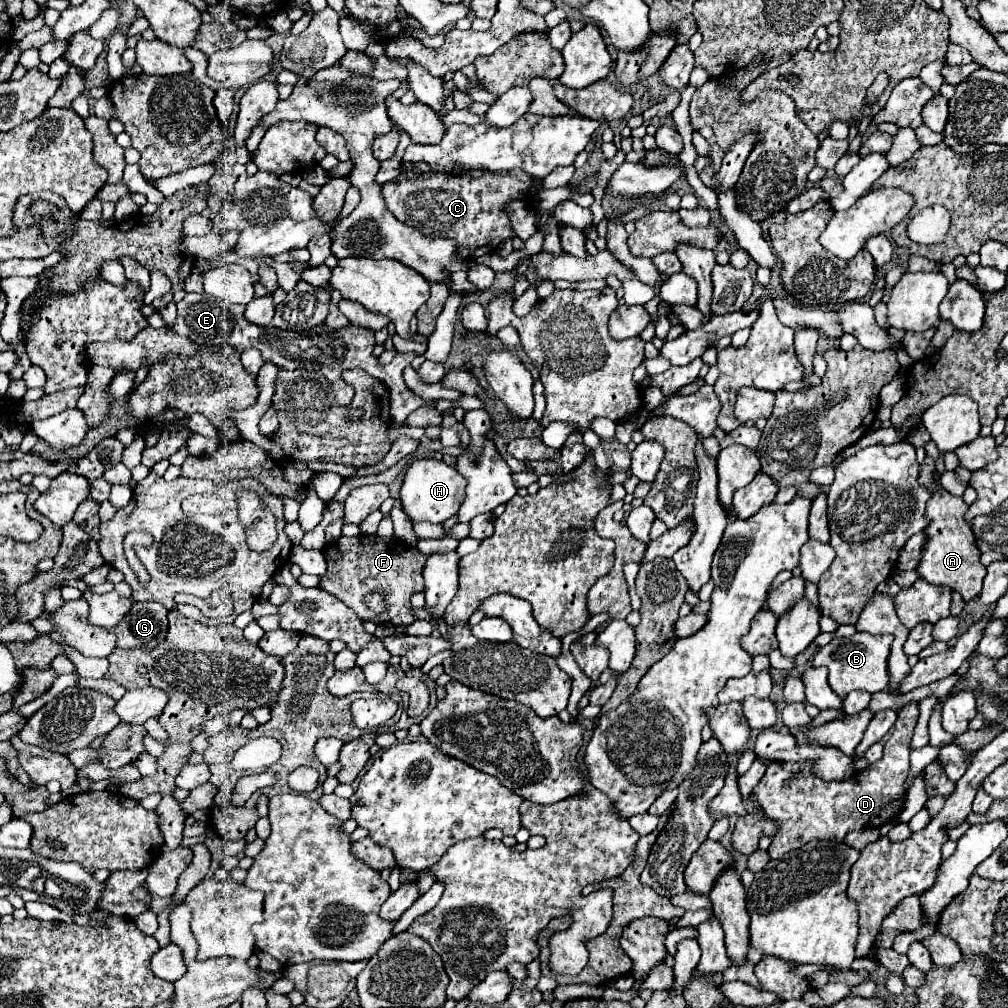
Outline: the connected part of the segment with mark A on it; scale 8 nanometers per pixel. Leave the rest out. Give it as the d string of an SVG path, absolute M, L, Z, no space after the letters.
M925 455L925 461L921 463L921 477L919 483L931 493L931 499L927 501L925 517L929 519L929 525L925 527L925 541L921 549L921 561L917 565L919 577L927 579L933 585L947 585L963 595L965 601L973 599L981 591L981 583L985 577L985 567L979 561L979 549L975 547L975 537L971 531L971 525L965 521L967 503L963 497L955 497L949 491L945 491L939 483L935 483L935 461Z

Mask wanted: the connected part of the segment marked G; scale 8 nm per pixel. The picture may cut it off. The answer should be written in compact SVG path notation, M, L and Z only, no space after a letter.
M133 603L131 611L111 631L117 635L117 647L119 649L143 649L143 651L151 651L151 649L155 649L157 645L161 645L165 641L167 629L169 629L167 609L161 603Z

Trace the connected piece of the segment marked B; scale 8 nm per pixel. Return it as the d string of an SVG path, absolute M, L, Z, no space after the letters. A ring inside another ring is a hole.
M855 633L851 637L833 639L831 643L823 645L817 655L813 657L813 665L829 669L829 685L831 689L843 699L849 691L885 691L889 685L889 653L891 653L893 635L871 635L871 633Z

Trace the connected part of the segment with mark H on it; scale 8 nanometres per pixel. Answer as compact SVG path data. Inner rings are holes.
M423 457L407 467L403 487L399 491L399 499L403 511L413 523L421 523L421 521L443 523L449 517L457 515L457 509L463 501L463 489L465 489L465 479L457 473L455 467L433 457Z

